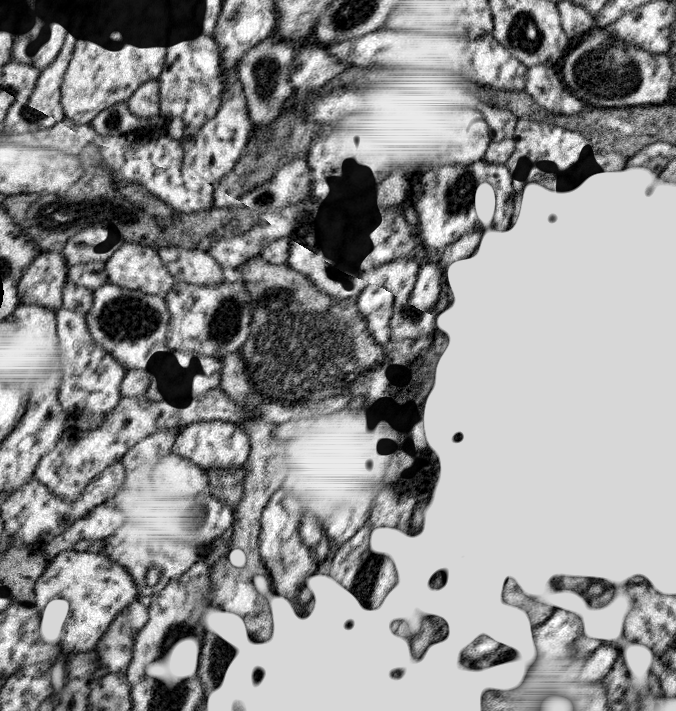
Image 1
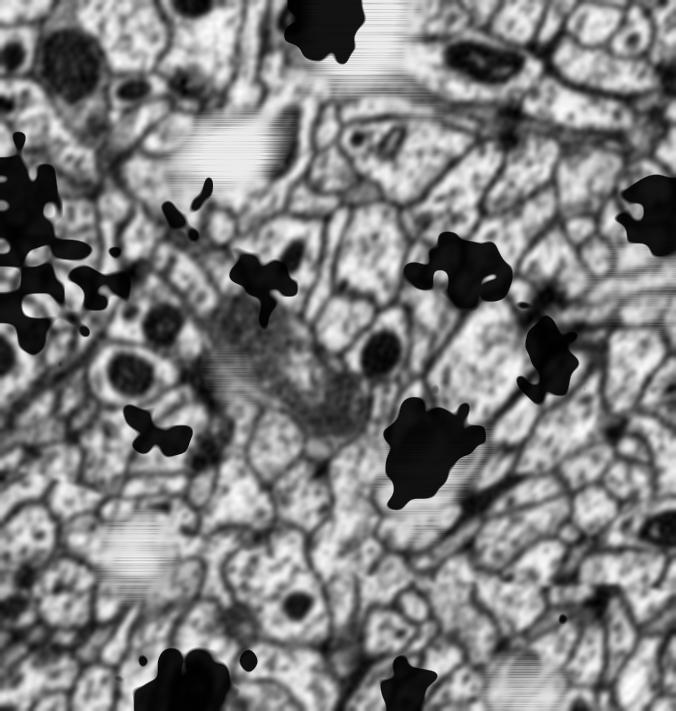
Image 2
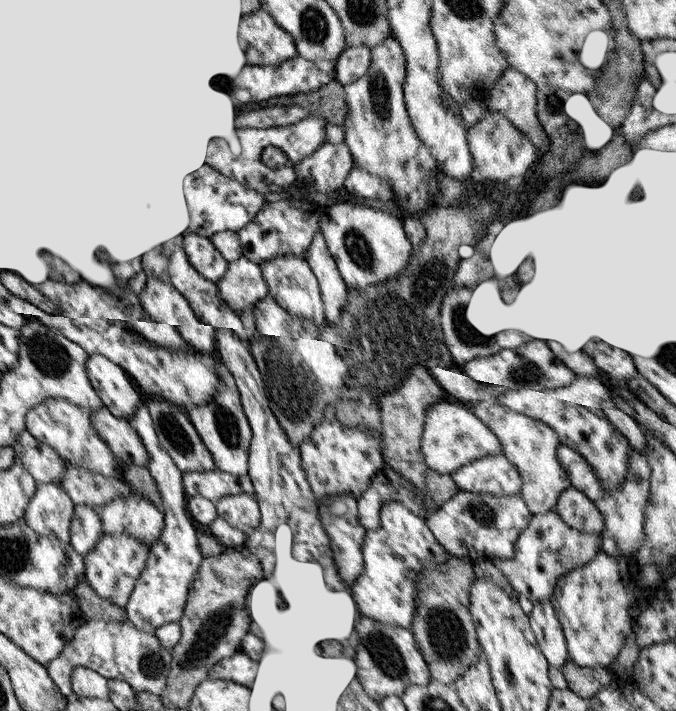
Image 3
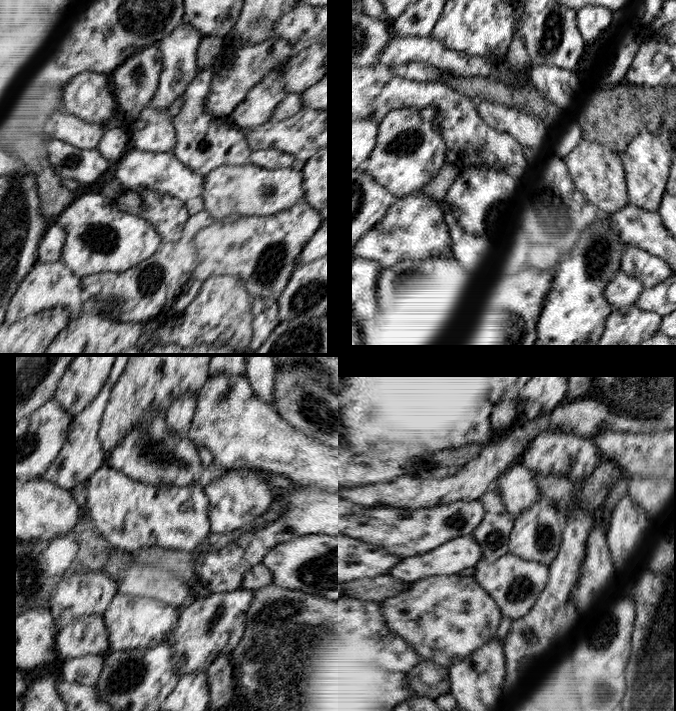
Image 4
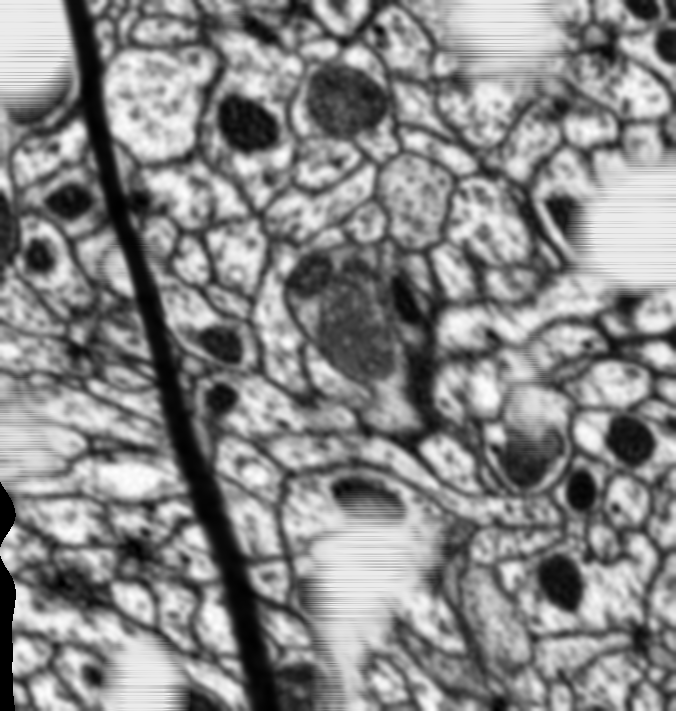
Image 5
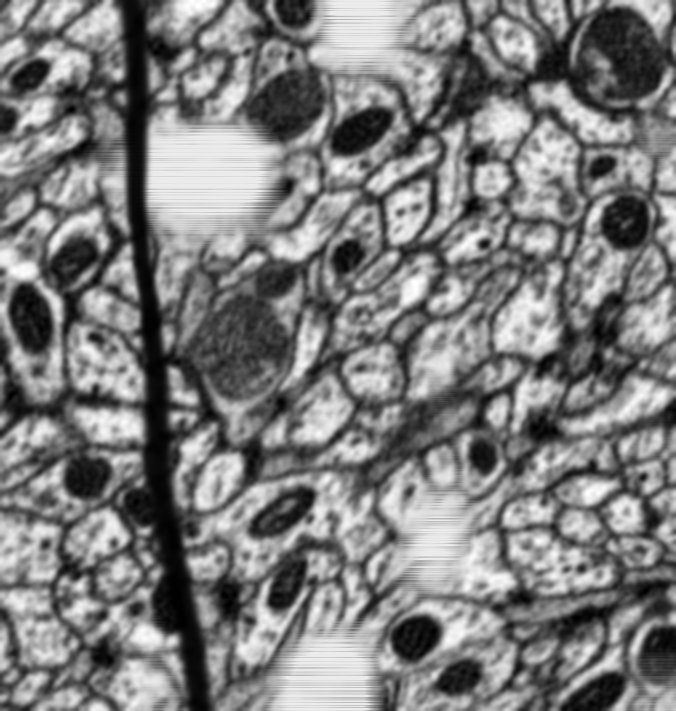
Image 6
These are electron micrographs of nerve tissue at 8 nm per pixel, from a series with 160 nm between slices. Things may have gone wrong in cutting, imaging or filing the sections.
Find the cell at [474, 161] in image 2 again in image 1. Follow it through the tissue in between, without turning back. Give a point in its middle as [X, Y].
[451, 203]

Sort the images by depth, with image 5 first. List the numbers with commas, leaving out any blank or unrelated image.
5, 6, 4, 1, 3, 2

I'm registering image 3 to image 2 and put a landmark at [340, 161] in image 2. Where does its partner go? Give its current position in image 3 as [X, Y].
[320, 168]

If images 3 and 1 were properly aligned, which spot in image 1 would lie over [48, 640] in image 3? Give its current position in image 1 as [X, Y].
[644, 621]

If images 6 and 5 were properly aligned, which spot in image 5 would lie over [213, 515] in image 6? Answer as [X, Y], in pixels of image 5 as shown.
[457, 508]

